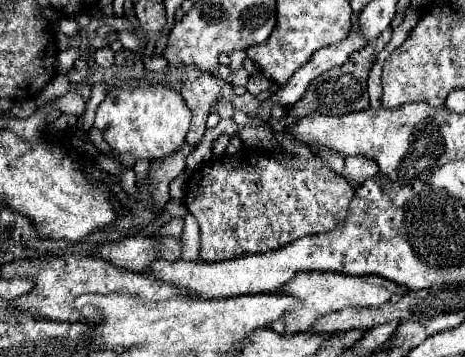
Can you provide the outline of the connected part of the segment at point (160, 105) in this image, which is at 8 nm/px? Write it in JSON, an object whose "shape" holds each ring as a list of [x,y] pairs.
{"shape":[[[157,85],[157,87],[109,93],[97,107],[93,125],[103,133],[105,141],[115,153],[153,161],[167,157],[185,145],[189,123],[191,115],[181,95],[173,89]]]}

